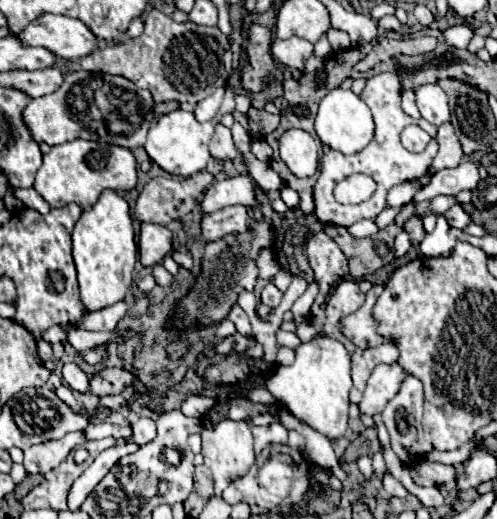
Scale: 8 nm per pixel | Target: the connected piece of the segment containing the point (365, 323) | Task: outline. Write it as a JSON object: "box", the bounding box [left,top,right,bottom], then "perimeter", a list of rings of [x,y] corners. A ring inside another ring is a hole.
{"box":[341,286,389,348],"perimeter":[[[373,286],[369,292],[367,292],[367,298],[363,302],[363,306],[353,312],[351,316],[345,316],[341,320],[343,324],[343,334],[359,348],[373,348],[373,346],[379,346],[379,344],[385,344],[389,342],[387,338],[379,336],[375,332],[377,328],[377,322],[373,320],[373,304],[377,300],[377,296],[383,292],[383,286]]]}

